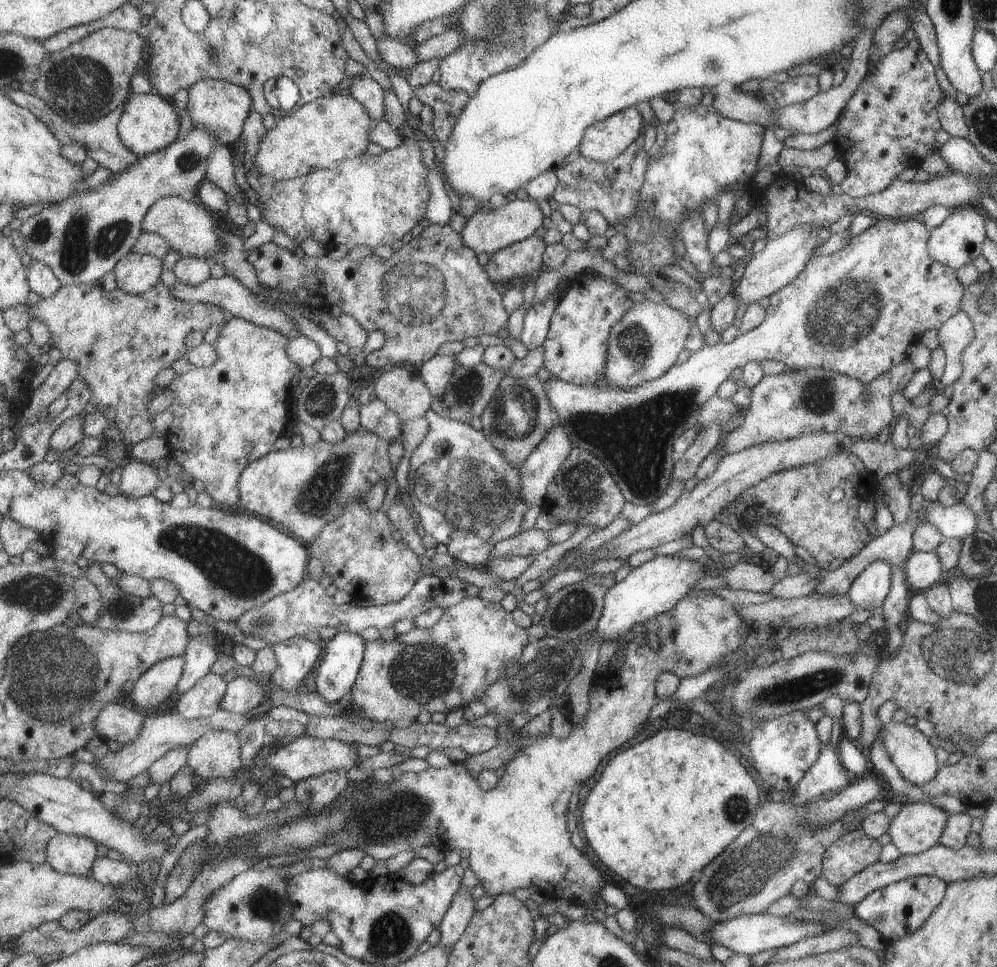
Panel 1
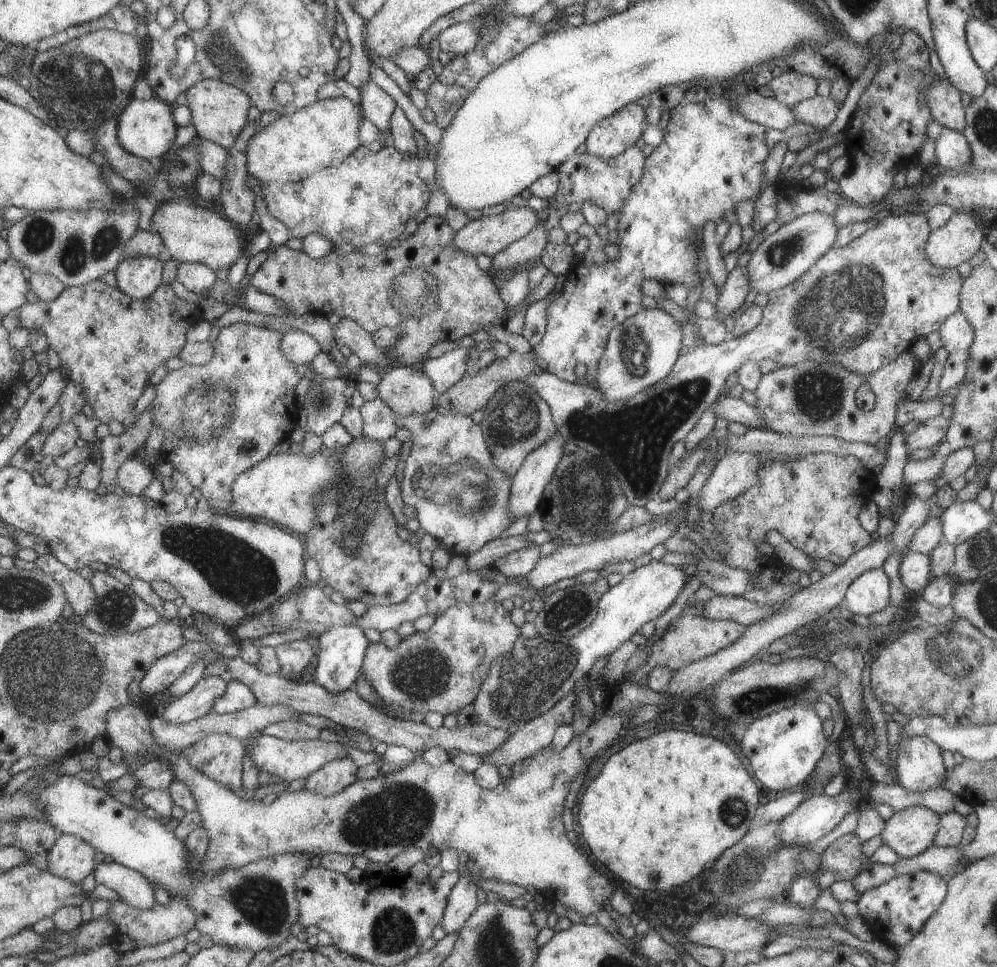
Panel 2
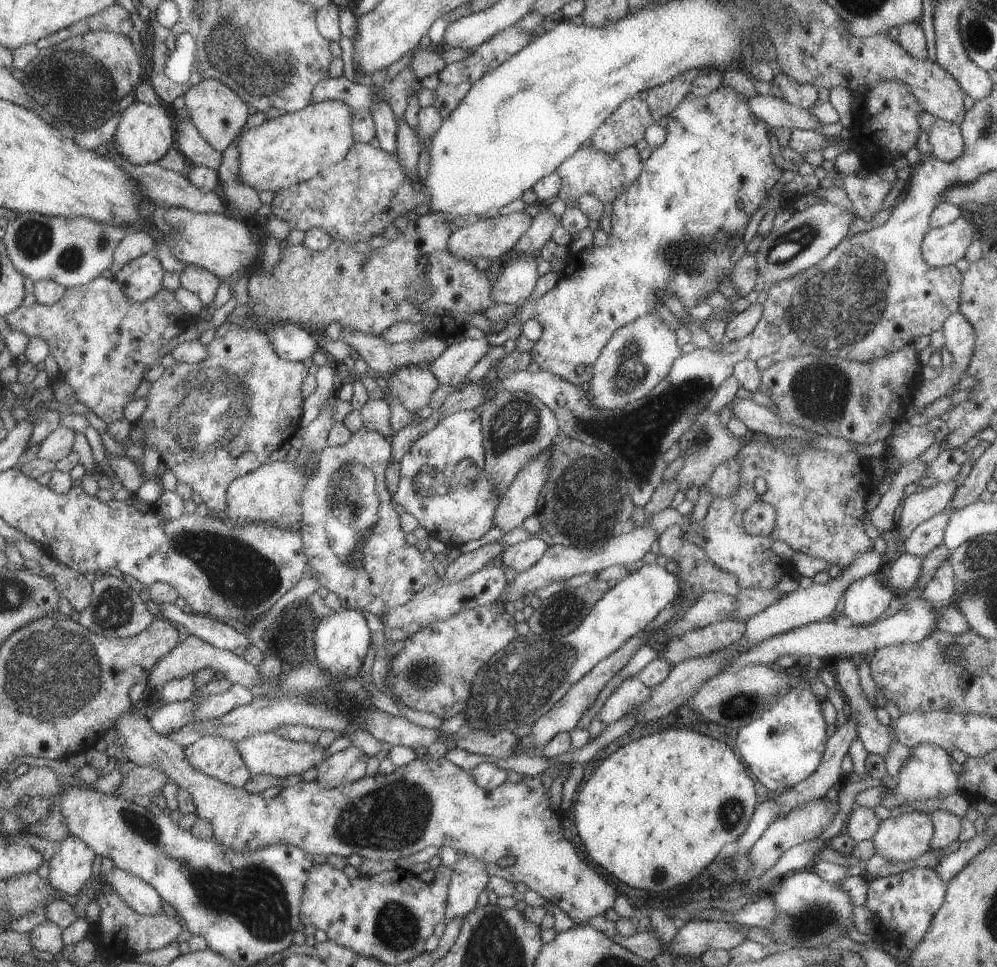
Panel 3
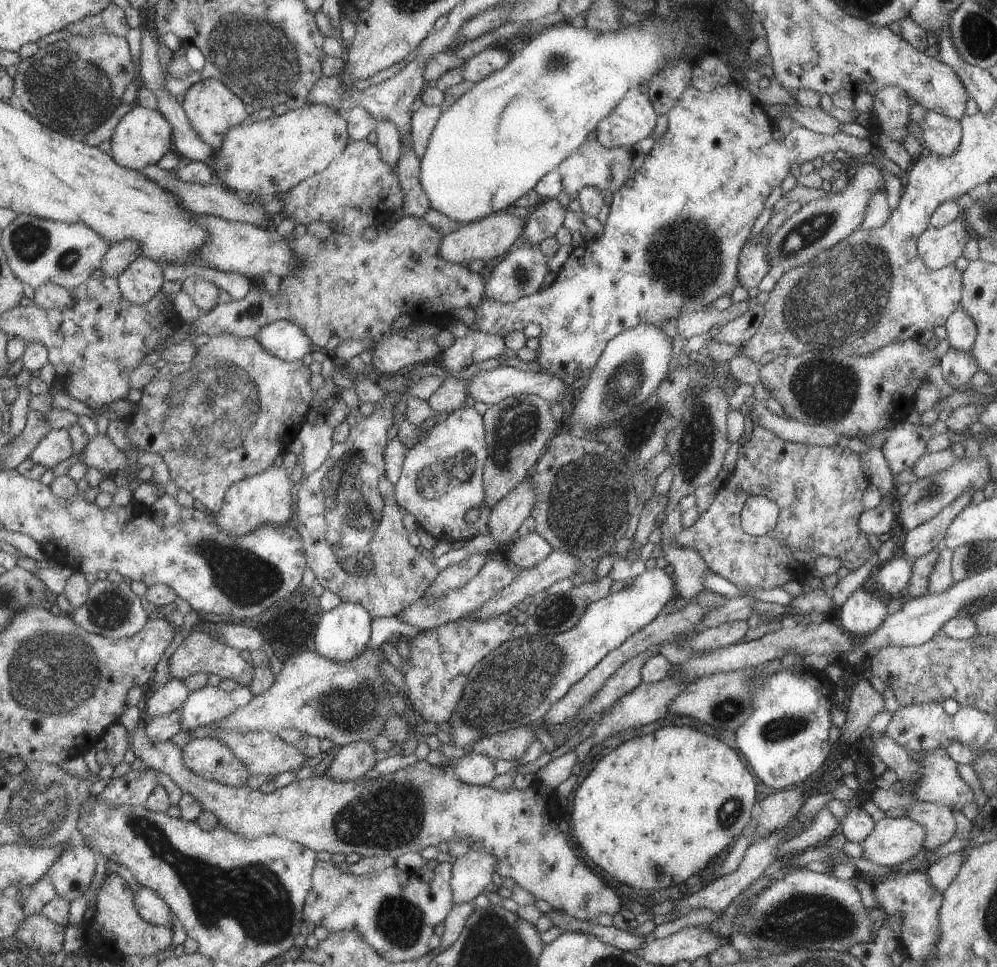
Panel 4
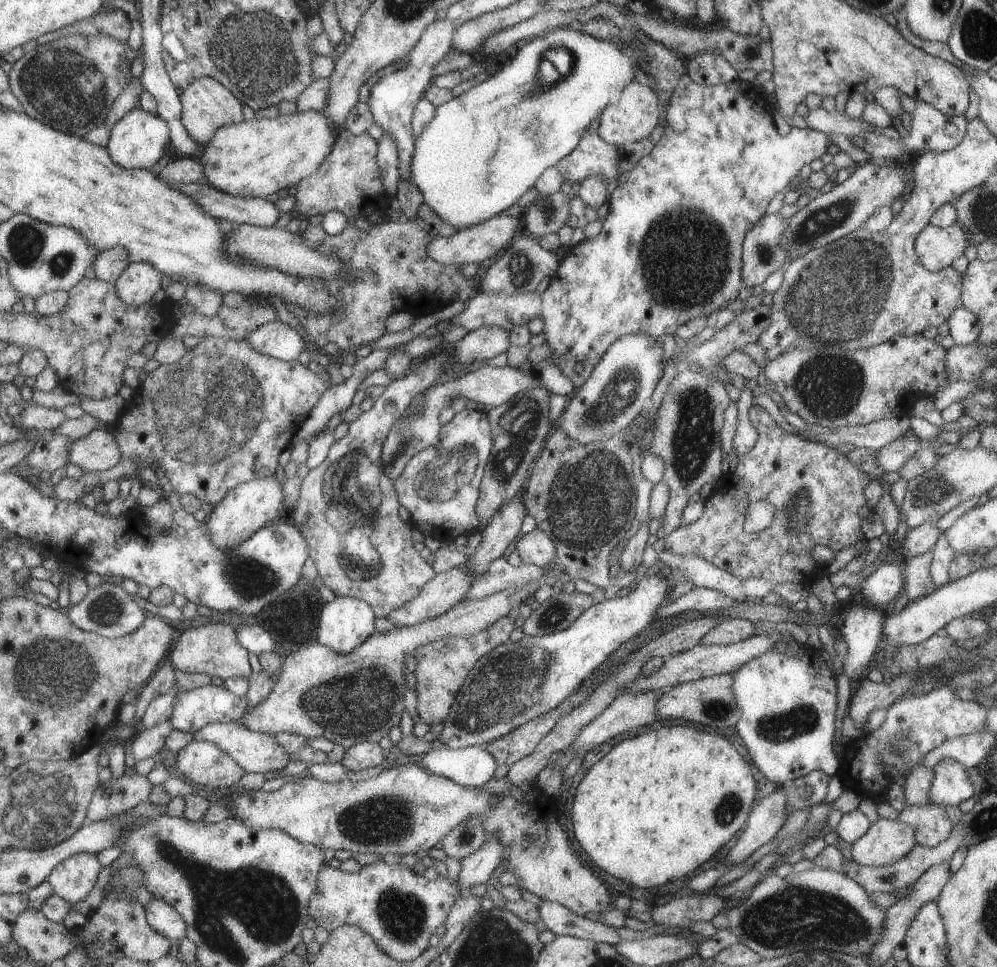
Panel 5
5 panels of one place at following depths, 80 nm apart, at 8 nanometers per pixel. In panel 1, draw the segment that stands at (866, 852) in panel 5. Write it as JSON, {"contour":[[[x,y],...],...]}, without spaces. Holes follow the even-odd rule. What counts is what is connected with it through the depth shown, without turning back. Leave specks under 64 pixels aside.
{"contour":[[[931,803],[901,804],[886,833],[901,855],[914,855],[939,844],[948,816]]]}

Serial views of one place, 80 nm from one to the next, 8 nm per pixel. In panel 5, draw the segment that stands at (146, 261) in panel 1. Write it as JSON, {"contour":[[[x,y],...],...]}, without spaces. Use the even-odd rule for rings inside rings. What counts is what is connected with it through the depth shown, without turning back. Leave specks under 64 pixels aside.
{"contour":[[[149,262],[132,263],[116,283],[119,298],[127,305],[142,306],[163,286],[163,276]]]}

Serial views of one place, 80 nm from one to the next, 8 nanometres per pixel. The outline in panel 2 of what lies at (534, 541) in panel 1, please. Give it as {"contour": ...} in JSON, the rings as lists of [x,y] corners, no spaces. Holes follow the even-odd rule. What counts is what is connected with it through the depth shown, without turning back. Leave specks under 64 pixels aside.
{"contour":[[[522,535],[499,537],[497,540],[490,540],[489,543],[485,543],[477,552],[465,556],[466,569],[467,571],[491,569],[498,558],[510,552],[531,546],[535,546],[535,544],[527,541]]]}

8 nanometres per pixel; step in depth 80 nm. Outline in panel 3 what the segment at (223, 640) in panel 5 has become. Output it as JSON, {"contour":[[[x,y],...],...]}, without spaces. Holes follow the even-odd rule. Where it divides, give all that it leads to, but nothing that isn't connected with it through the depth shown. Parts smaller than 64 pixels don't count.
{"contour":[[[187,635],[165,658],[162,658],[152,670],[149,682],[145,684],[148,689],[158,691],[171,680],[184,677],[186,674],[197,672],[199,669],[209,667],[215,672],[221,672],[230,683],[244,686],[253,696],[269,696],[273,694],[271,682],[263,682],[256,667],[249,664],[242,656],[235,655],[232,651],[216,649],[214,646],[203,642],[200,638]]]}

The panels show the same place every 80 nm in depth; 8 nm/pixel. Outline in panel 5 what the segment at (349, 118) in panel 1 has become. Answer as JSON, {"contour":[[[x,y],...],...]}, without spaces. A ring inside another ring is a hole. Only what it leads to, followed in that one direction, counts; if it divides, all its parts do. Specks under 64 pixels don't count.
{"contour":[[[295,111],[286,115],[279,114],[272,119],[253,117],[250,120],[223,124],[223,127],[217,128],[211,140],[198,148],[198,156],[195,159],[199,161],[203,170],[202,181],[210,184],[211,188],[239,198],[265,199],[275,193],[284,194],[291,191],[300,180],[313,174],[331,152],[338,134],[321,111]]]}

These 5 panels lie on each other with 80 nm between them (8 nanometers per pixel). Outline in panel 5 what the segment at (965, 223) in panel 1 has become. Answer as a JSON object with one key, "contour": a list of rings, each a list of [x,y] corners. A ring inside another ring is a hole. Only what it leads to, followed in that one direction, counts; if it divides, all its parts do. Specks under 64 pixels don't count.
{"contour":[[[957,222],[946,228],[927,224],[914,243],[915,256],[919,264],[929,272],[938,272],[954,263],[965,248],[965,236]]]}

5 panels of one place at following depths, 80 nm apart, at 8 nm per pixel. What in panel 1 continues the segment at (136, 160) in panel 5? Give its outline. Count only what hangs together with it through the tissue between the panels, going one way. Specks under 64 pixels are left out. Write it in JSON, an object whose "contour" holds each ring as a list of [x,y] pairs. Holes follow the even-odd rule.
{"contour":[[[132,92],[125,104],[119,128],[123,142],[140,157],[147,156],[162,148],[167,148],[177,137],[177,130],[179,130],[177,112],[173,110],[170,99],[157,92],[151,94]]]}

